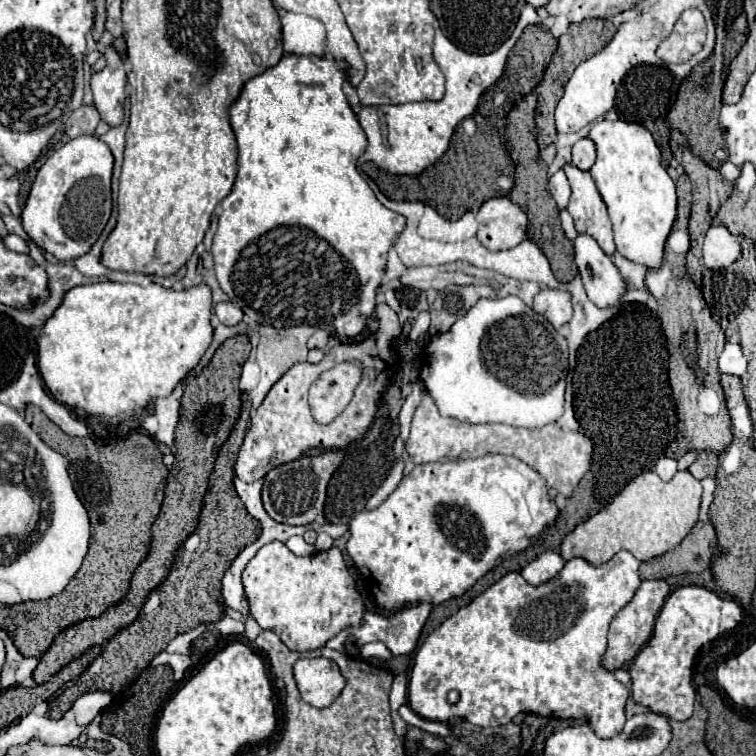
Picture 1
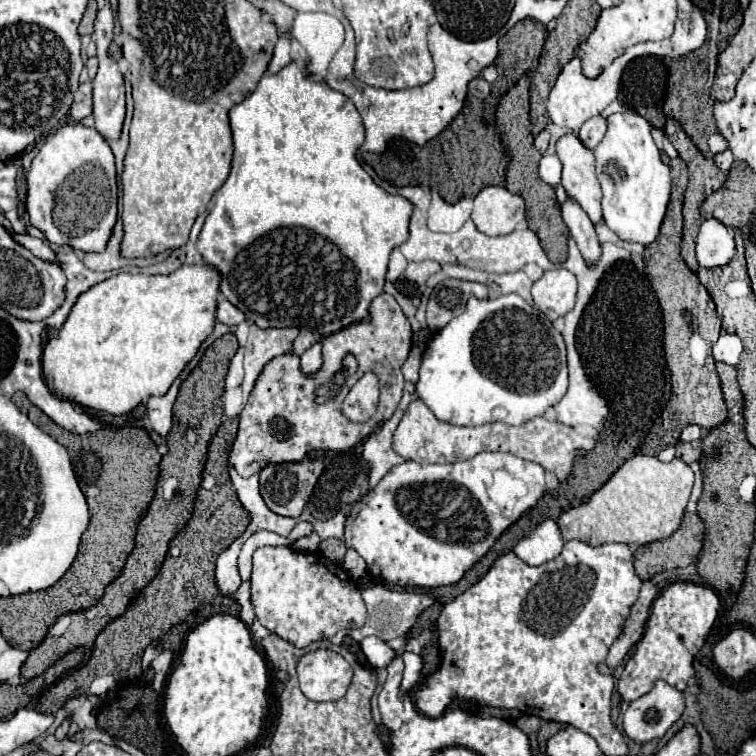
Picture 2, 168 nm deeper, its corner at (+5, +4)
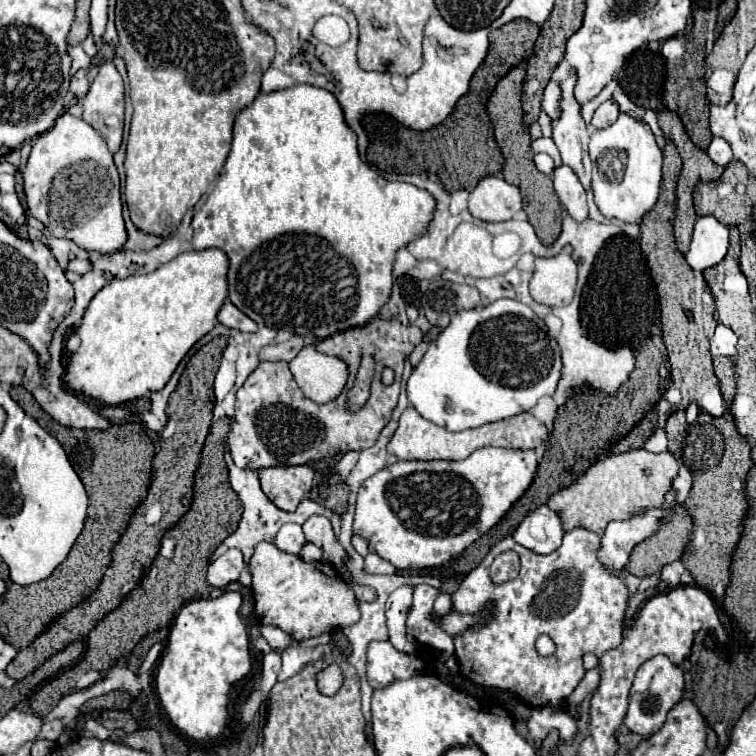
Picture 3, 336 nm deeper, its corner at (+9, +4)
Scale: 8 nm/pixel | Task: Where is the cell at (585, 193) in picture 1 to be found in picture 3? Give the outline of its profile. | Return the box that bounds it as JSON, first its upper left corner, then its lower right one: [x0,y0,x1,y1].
[552,78,592,190]

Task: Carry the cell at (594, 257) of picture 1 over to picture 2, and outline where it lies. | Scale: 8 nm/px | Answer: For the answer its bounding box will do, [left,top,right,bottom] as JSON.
[562,196,600,262]

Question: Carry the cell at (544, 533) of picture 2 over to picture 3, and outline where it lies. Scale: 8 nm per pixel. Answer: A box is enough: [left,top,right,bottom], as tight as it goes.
[512,506,562,554]

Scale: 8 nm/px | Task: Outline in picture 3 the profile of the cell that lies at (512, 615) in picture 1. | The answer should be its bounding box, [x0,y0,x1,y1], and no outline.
[452,528,628,720]

